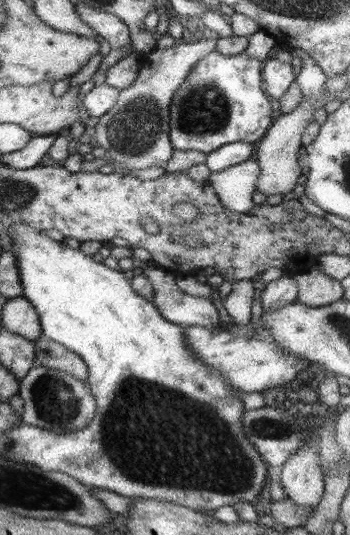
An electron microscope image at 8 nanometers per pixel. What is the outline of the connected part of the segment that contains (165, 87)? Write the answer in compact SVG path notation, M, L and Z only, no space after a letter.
M204 39L194 43L176 41L168 49L155 49L148 56L140 56L138 78L133 85L121 90L113 107L99 118L92 143L103 147L106 159L129 170L164 167L172 157L170 142L170 103L187 74L202 57L216 49L217 40Z

